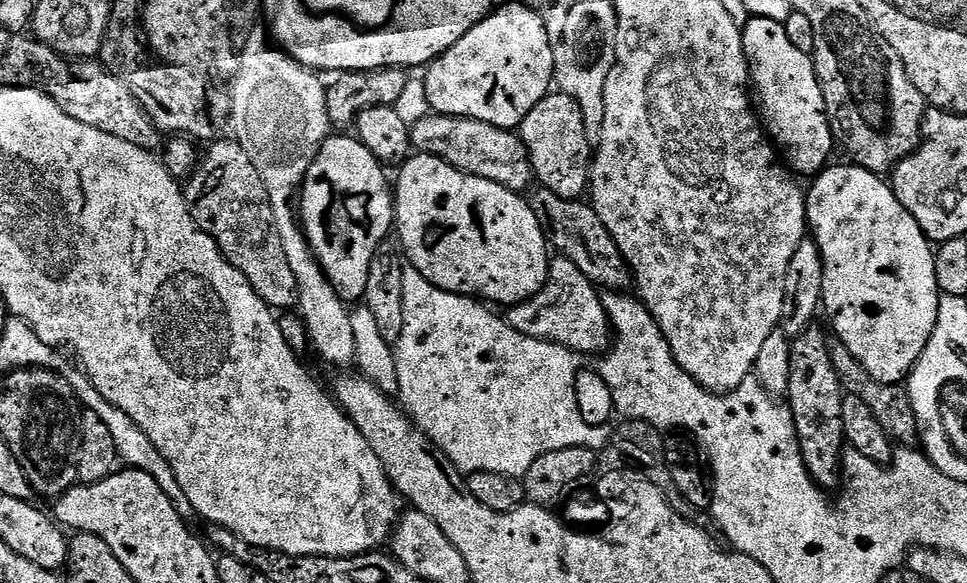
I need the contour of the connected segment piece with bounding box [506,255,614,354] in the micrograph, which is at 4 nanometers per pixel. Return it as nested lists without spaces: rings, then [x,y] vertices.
[[[557,255],[549,263],[548,277],[537,296],[530,297],[522,304],[509,307],[507,312],[506,319],[510,326],[514,326],[514,330],[526,334],[534,342],[556,344],[559,348],[566,348],[573,354],[579,354],[579,352],[607,353],[614,340],[614,329],[608,323],[608,315],[604,309],[601,293],[596,285],[588,281],[586,274],[582,274],[582,270],[578,270],[578,266],[574,266],[574,262],[570,262],[565,256]]]

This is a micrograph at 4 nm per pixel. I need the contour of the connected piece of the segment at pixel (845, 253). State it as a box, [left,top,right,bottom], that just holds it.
[806,164,942,384]

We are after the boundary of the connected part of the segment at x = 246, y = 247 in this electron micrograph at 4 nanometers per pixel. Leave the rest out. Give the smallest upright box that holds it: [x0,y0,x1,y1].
[188,138,296,309]

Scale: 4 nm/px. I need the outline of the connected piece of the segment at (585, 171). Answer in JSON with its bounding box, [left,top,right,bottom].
[518,94,594,200]

